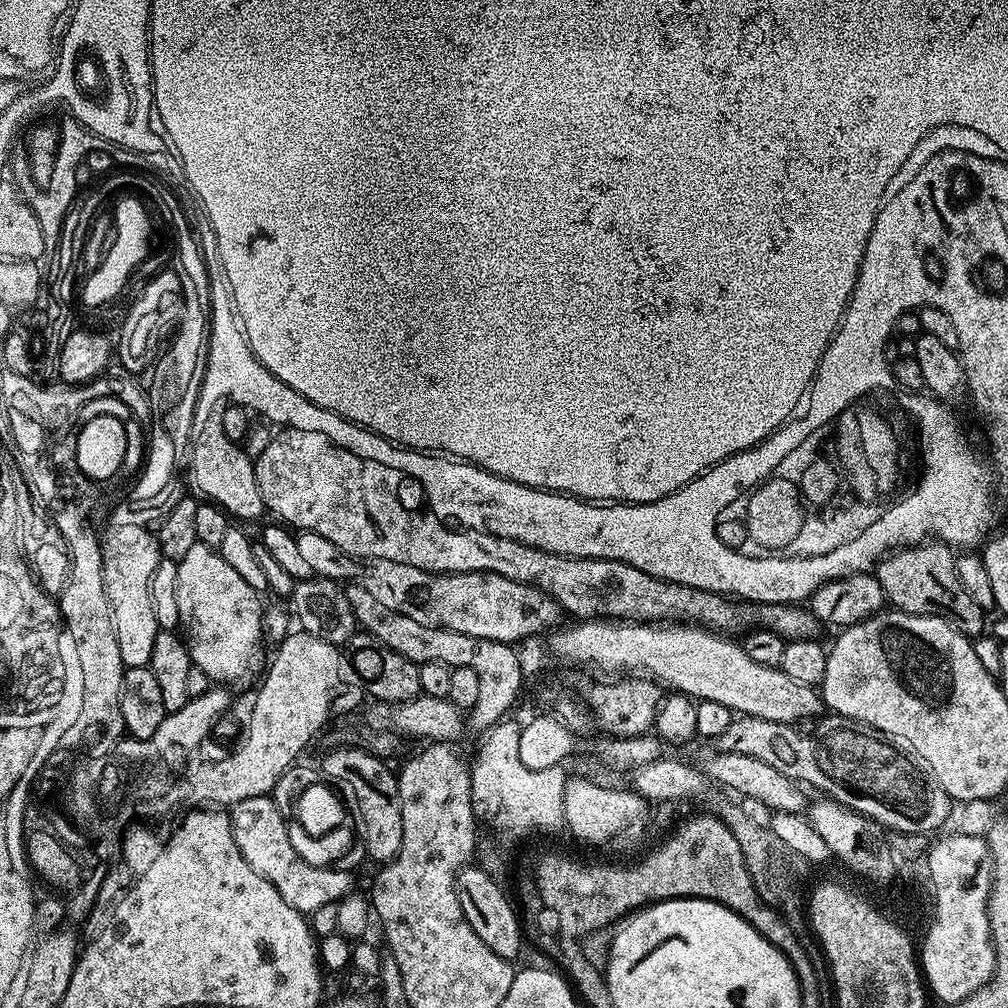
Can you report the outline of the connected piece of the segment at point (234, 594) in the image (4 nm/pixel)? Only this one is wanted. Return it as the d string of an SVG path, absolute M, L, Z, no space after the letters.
M202 543L190 546L186 558L178 561L178 614L180 628L186 637L188 653L192 655L193 665L205 673L207 679L224 686L233 686L244 680L256 668L260 660L260 639L265 639L264 609L260 604L261 593L250 585L221 558L219 551Z

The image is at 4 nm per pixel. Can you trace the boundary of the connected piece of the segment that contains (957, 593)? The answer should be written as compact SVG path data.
M932 538L927 542L921 542L911 546L901 546L887 553L887 555L875 565L874 575L876 575L878 582L882 586L885 601L887 601L893 609L901 612L913 612L919 616L937 616L953 624L963 636L969 638L975 638L985 631L985 609L980 608L978 602L974 602L974 598L970 598L970 594L966 594L966 590L958 578L956 556L949 545Z

